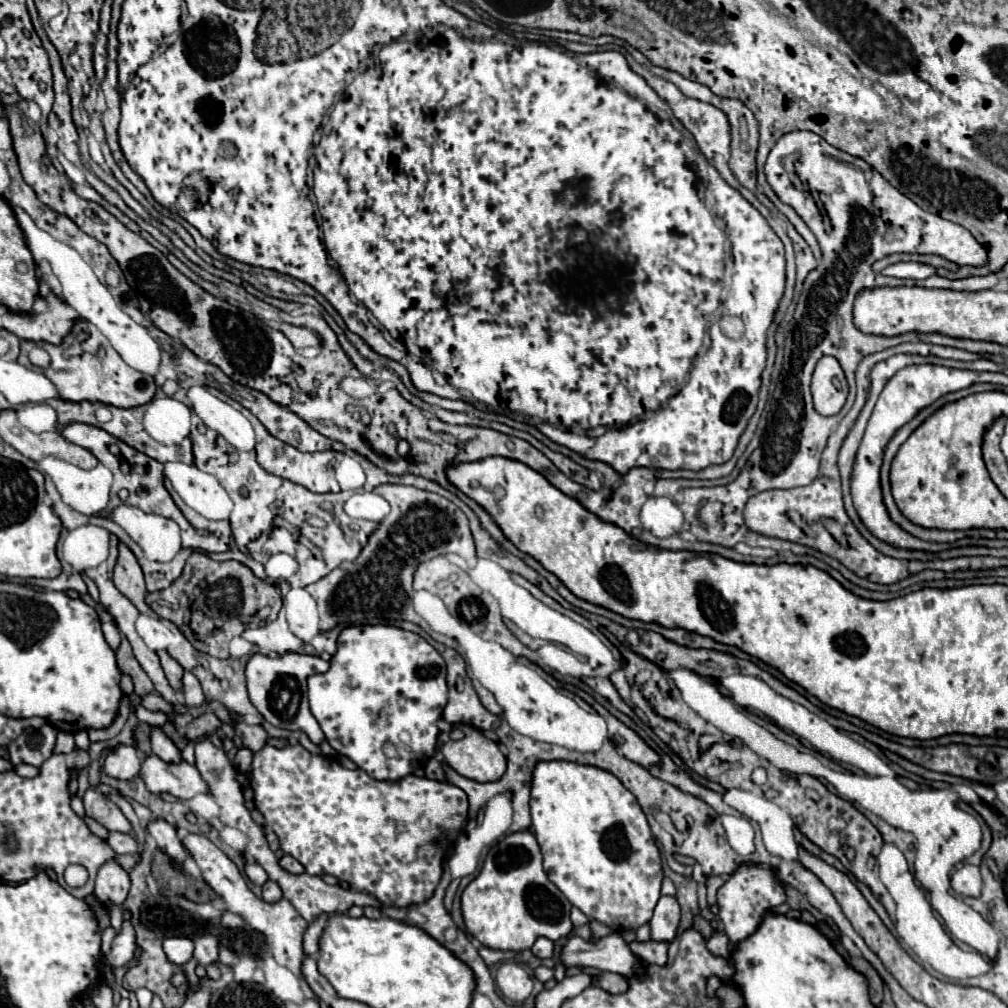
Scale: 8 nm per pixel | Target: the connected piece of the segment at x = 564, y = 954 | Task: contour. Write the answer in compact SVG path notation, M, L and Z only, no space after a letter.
M619 933L601 937L597 943L589 943L577 935L569 935L559 955L565 967L595 967L629 977L637 965L635 955Z

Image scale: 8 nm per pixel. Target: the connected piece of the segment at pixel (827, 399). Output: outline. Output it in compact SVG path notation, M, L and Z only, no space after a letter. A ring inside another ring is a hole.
M821 357L811 381L813 405L821 415L837 415L847 399L847 379L835 357Z

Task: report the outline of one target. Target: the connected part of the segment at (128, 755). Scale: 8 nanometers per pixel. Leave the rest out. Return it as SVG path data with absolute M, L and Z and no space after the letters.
M119 745L107 755L103 769L109 777L123 781L137 777L141 773L141 759L137 755L137 749L133 745Z

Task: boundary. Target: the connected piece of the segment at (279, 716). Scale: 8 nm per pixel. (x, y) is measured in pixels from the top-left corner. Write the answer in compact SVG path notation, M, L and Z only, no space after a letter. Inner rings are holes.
M283 653L283 655L253 655L247 661L245 679L249 689L249 699L255 709L269 721L273 727L303 731L315 745L325 741L325 735L317 723L317 719L309 711L307 703L307 677L313 673L323 673L329 669L329 663L317 655L301 655L301 653Z

